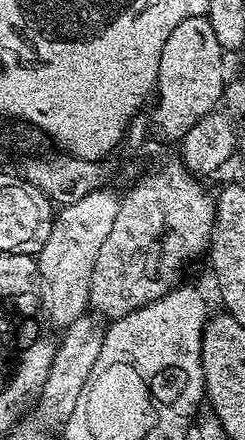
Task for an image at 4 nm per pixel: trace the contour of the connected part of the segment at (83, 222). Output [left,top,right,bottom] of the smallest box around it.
[36,188,119,327]

